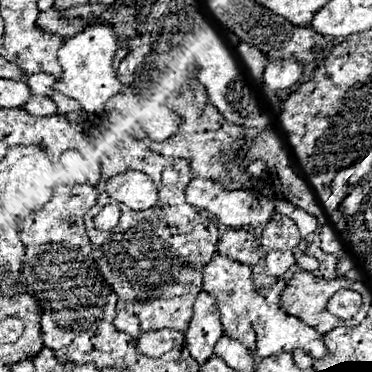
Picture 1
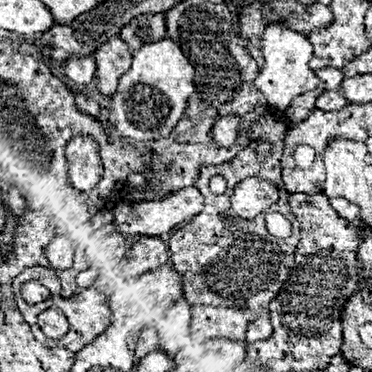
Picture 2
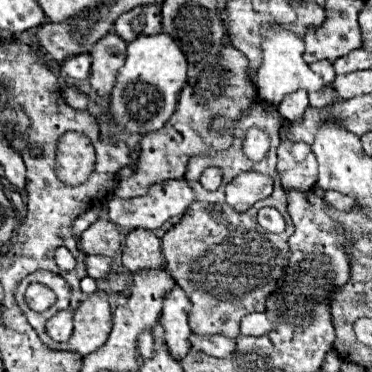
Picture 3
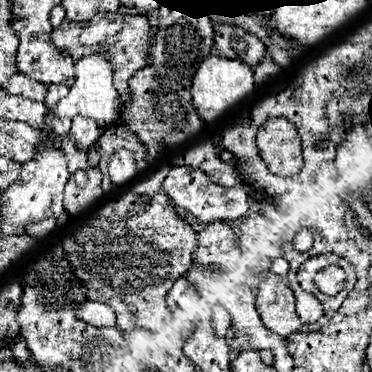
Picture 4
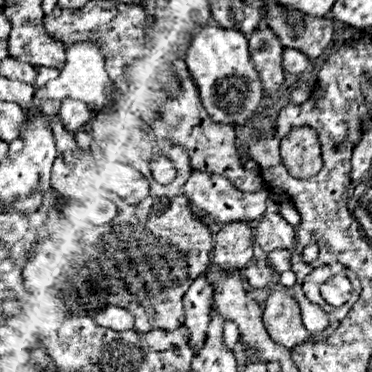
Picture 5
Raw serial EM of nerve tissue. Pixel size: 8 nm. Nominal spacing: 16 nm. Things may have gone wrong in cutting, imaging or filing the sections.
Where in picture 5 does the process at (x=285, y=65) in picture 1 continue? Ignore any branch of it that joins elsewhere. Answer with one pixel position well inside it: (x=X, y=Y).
(x=294, y=63)

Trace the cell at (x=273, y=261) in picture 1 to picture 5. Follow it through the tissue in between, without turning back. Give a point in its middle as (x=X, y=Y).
(x=281, y=260)

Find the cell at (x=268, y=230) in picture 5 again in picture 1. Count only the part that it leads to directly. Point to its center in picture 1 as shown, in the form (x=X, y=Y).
(x=281, y=233)

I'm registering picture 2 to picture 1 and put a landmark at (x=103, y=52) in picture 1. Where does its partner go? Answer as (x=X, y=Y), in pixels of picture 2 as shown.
(x=271, y=49)

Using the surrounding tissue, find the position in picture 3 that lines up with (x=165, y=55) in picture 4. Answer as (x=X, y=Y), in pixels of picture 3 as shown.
(x=209, y=36)

